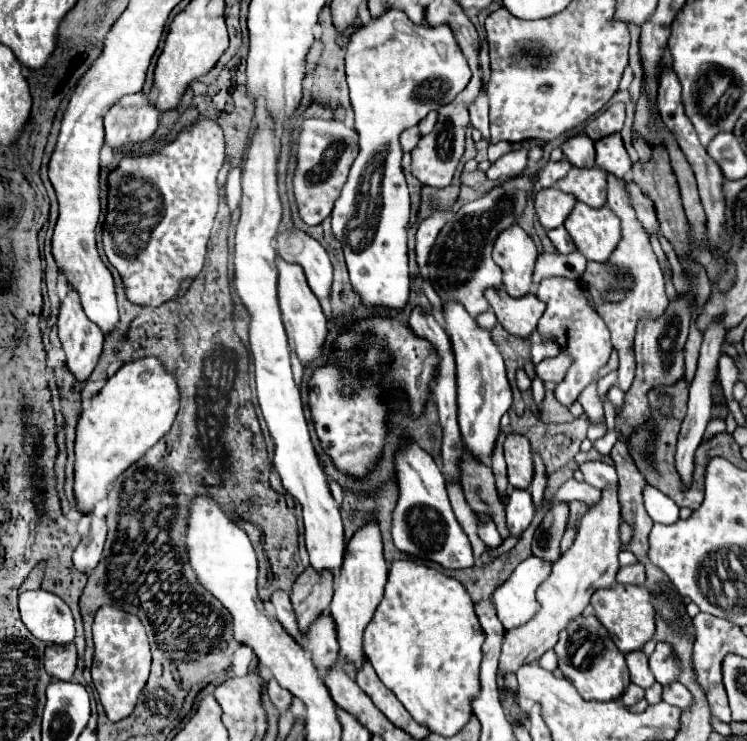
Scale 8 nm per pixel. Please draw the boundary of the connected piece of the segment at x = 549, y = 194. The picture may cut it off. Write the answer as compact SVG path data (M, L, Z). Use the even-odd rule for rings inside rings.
M544 188L534 194L534 210L538 214L540 224L546 230L558 228L564 224L568 214L572 212L576 198L572 194L564 194L558 188Z

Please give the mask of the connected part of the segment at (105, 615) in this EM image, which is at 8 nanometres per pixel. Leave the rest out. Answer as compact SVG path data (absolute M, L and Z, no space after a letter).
M102 606L94 618L94 664L92 664L92 682L100 694L100 702L106 710L106 716L112 722L118 722L132 714L136 700L150 674L150 646L148 636L138 620L138 616L118 610L114 606Z

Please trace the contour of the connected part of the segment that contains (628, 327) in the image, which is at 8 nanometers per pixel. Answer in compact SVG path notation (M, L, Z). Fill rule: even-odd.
M608 174L608 202L606 206L620 218L622 222L622 240L616 246L616 250L612 252L610 260L606 264L598 264L598 262L588 262L586 274L582 278L582 284L592 292L596 306L598 306L598 314L602 316L602 320L606 322L610 334L612 334L612 346L618 352L620 358L620 366L618 366L618 386L622 386L622 390L628 390L632 380L634 380L634 334L636 334L636 324L648 316L648 318L660 318L660 314L664 314L666 306L668 306L668 296L666 296L666 284L664 284L664 274L660 270L660 264L656 260L656 254L650 246L650 238L644 232L644 228L638 224L636 220L636 212L628 202L626 190L624 190L624 180L618 180L616 176ZM612 266L626 266L628 272L634 276L634 288L626 294L624 302L618 304L610 304L604 302L604 296L608 294L606 286L610 282L614 282L612 276Z

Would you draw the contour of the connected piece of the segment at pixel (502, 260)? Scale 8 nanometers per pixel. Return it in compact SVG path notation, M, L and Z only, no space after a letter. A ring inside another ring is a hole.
M518 224L500 232L494 242L492 258L502 268L504 290L512 298L522 298L530 292L536 256L536 244Z

